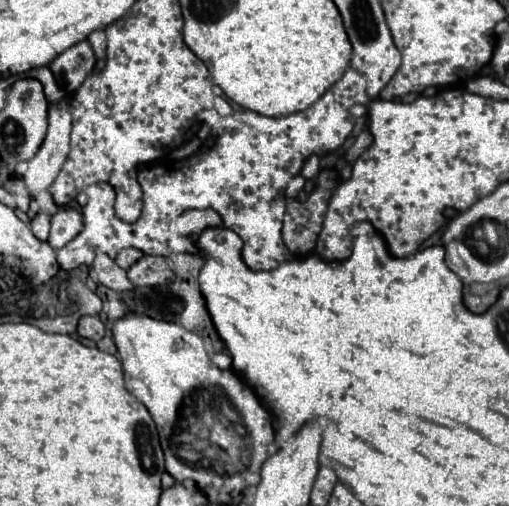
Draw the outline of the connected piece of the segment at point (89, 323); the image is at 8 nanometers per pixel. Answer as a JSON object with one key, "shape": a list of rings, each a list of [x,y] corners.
{"shape":[[[86,316],[86,318],[80,320],[78,334],[80,334],[80,338],[98,342],[98,340],[102,340],[104,334],[106,334],[106,324],[104,324],[98,316]]]}

